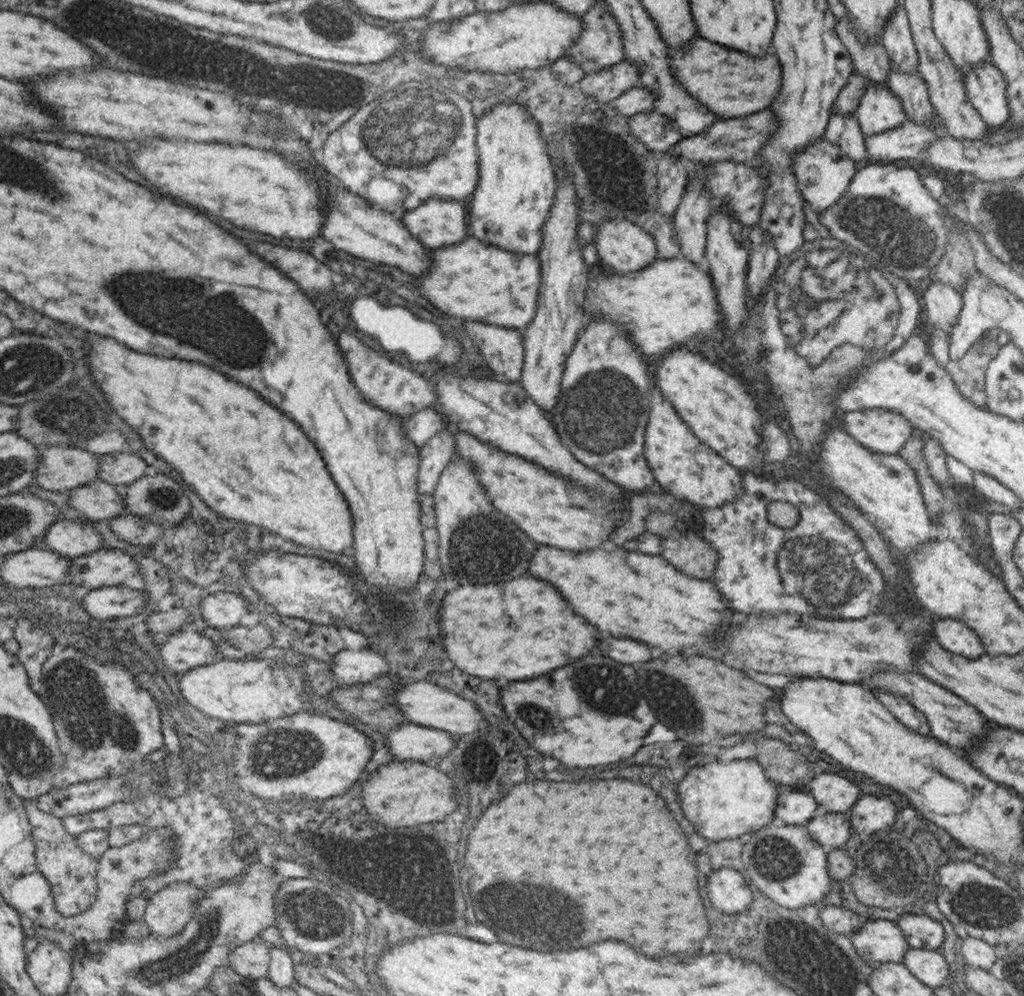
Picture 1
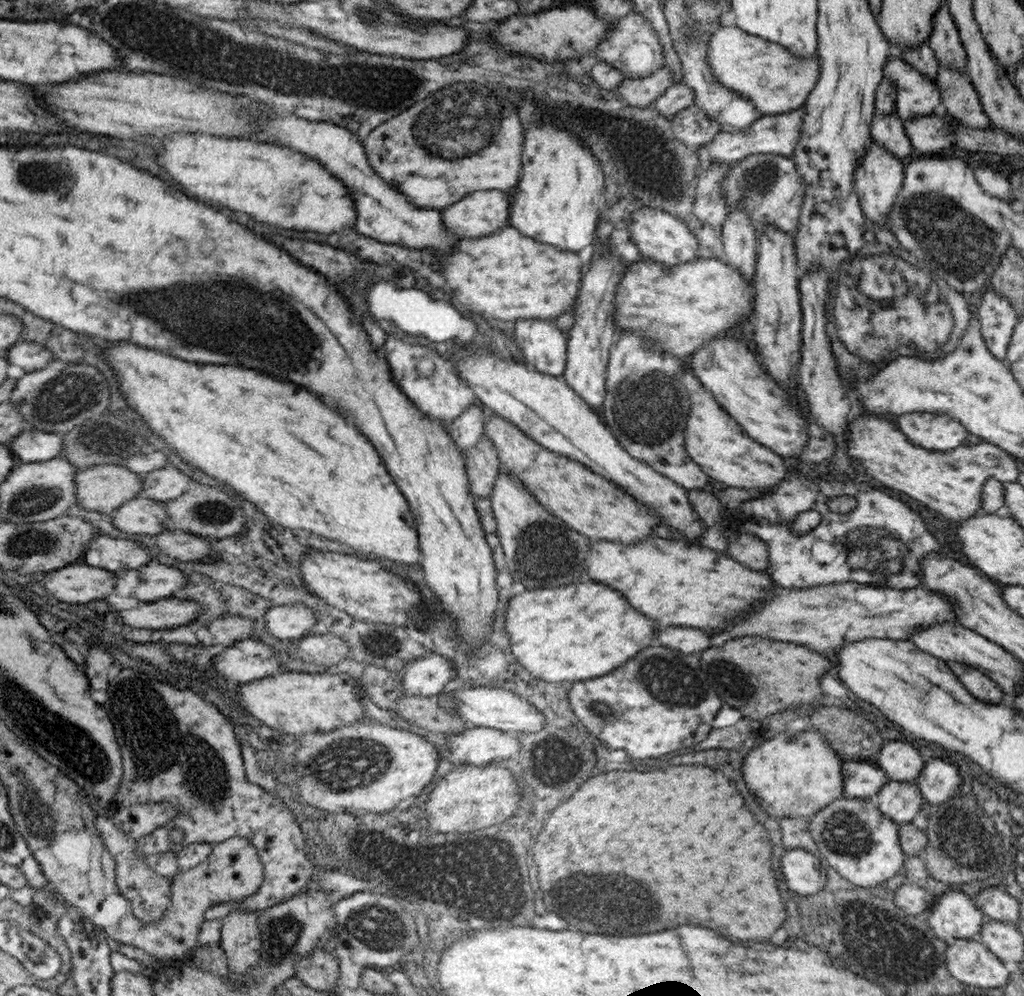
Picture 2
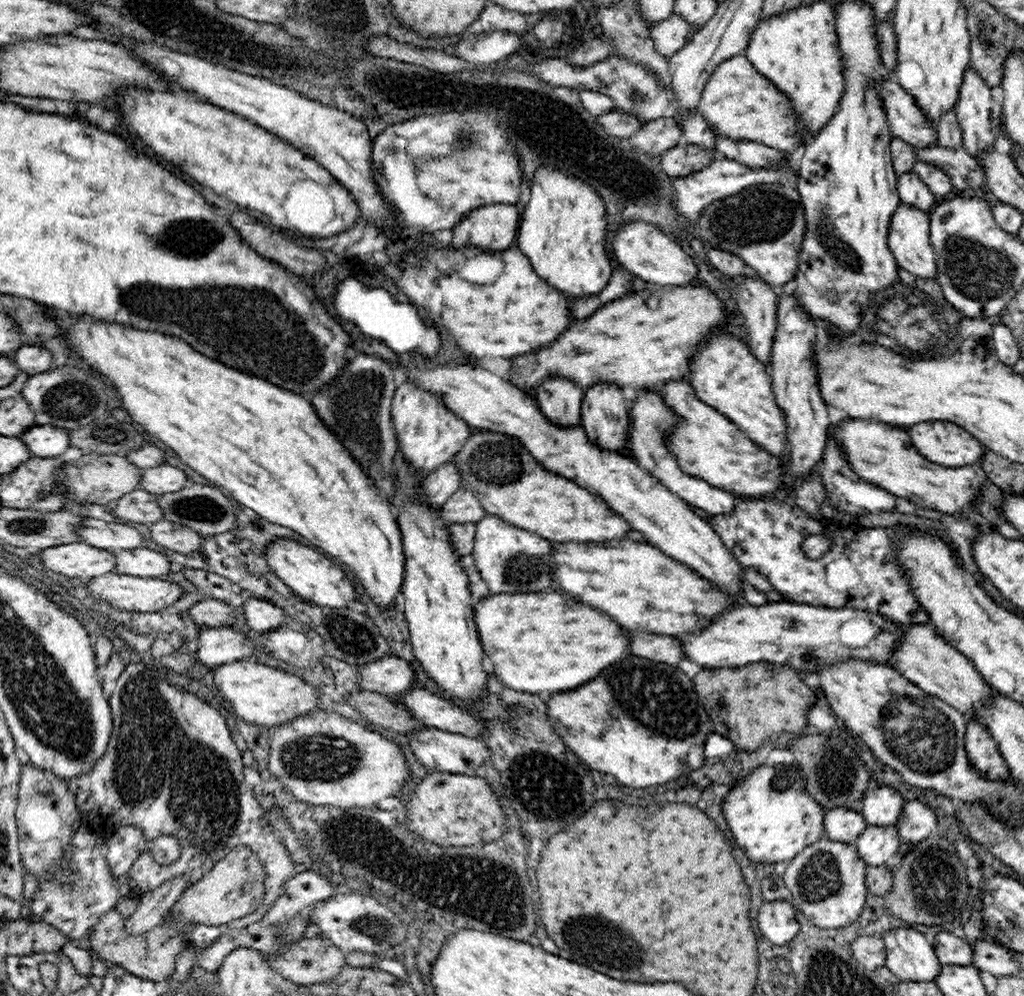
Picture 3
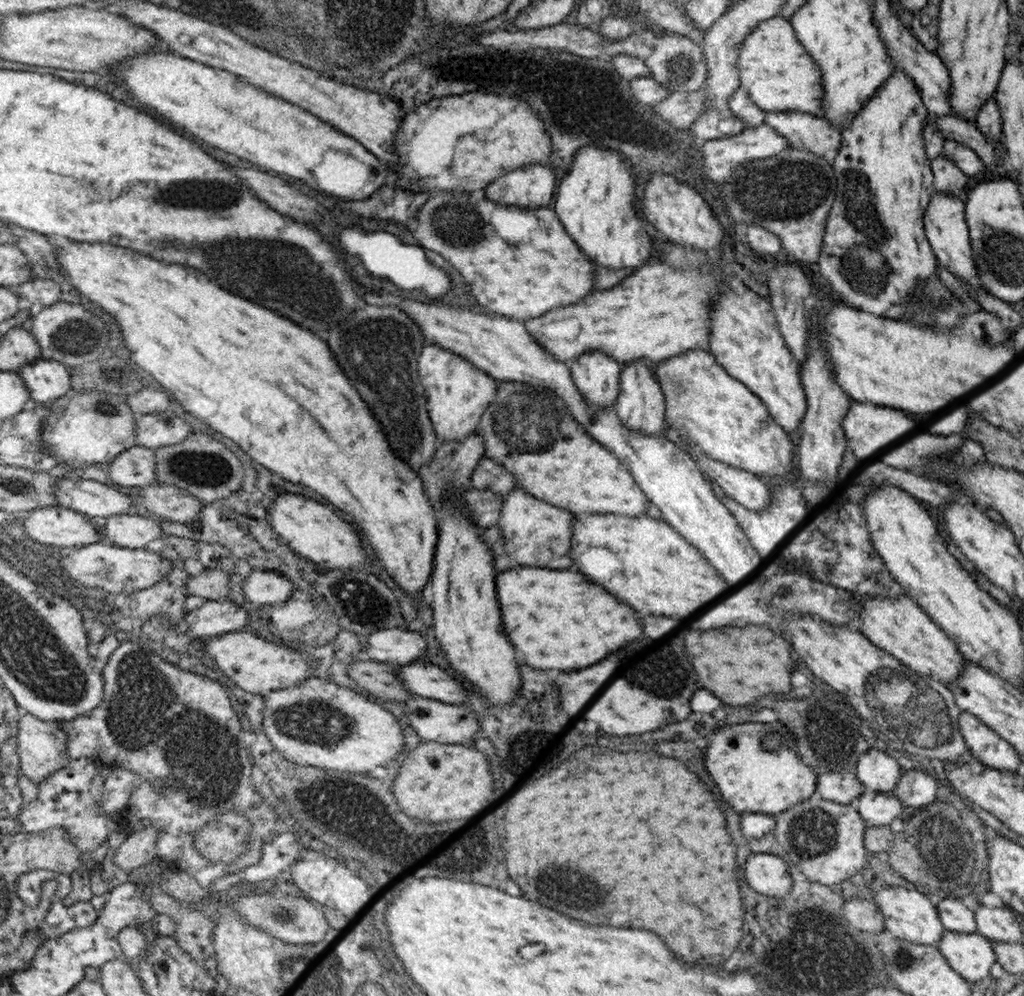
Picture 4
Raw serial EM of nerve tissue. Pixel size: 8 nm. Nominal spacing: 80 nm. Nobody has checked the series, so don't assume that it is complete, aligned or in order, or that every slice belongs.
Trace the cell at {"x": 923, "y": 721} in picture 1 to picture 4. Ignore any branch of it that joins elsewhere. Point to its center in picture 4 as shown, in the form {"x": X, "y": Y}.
{"x": 986, "y": 746}

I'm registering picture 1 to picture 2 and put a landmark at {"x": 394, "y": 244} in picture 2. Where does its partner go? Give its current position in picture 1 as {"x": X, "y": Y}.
{"x": 350, "y": 248}

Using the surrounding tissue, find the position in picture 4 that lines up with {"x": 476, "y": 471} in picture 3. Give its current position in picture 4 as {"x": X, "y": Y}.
{"x": 510, "y": 432}

